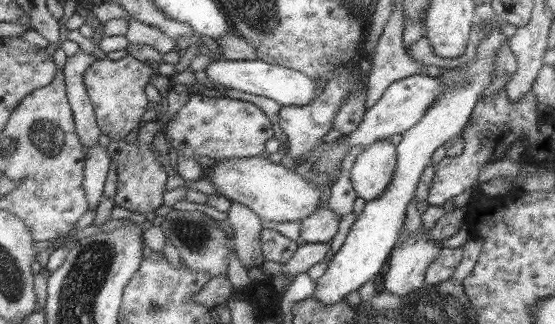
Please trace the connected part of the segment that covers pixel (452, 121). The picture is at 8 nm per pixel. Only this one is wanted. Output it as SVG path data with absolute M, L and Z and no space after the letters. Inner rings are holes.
M498 17L480 21L480 24L485 25L489 33L487 38L481 40L477 48L477 60L472 64L462 62L451 69L441 68L442 74L438 75L438 78L444 81L444 93L437 101L434 101L427 113L418 120L417 125L402 134L403 139L396 145L397 165L389 188L385 190L381 198L367 202L363 213L351 227L343 247L329 261L324 274L315 281L316 286L312 298L321 301L323 305L329 307L329 305L341 303L341 300L345 301L346 295L351 291L375 279L399 241L399 234L407 213L406 208L415 197L417 182L432 162L431 155L445 141L460 135L464 127L468 125L482 91L493 81L492 71L496 64L494 63L496 49L507 44L509 39L499 32L499 26L503 22Z

